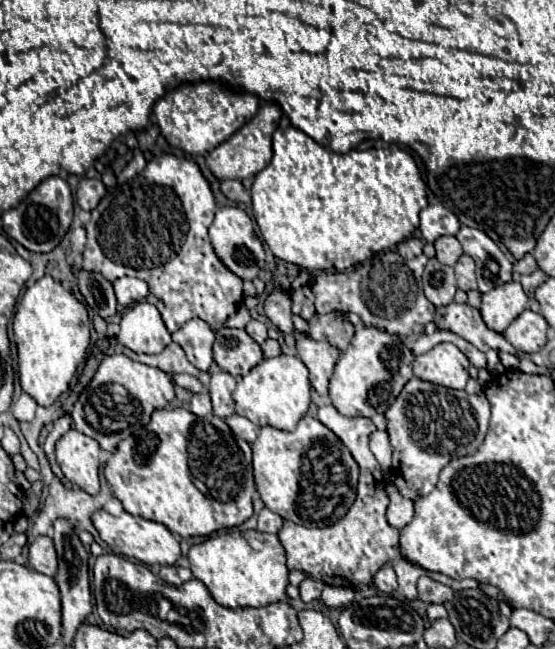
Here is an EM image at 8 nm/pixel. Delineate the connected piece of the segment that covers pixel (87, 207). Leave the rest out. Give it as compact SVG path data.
M83 177L77 187L77 203L83 211L93 211L105 195L105 185L101 179Z

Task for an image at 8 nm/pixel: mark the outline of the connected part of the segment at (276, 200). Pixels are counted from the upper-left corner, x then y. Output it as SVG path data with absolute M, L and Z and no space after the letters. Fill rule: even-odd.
M287 127L273 133L273 159L255 175L251 197L255 221L275 257L307 271L344 272L379 251L395 249L397 243L415 233L419 211L427 205L427 185L411 153L396 145L388 149L335 153L301 129Z

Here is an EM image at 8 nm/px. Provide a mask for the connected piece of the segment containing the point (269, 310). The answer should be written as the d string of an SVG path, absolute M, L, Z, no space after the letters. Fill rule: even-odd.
M273 289L265 303L263 303L265 315L269 321L281 331L281 333L293 333L293 321L291 321L291 295L285 289Z

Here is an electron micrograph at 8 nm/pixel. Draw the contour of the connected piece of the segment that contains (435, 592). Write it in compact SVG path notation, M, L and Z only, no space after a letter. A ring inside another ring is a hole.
M429 577L419 579L417 591L419 591L419 599L425 603L445 603L445 601L449 601L449 597L453 597L453 589L449 589L443 583L437 583Z

